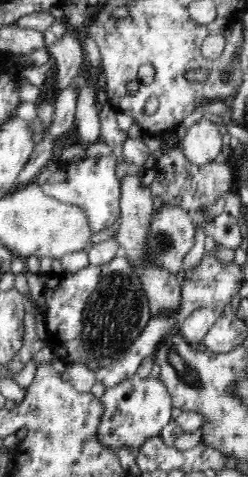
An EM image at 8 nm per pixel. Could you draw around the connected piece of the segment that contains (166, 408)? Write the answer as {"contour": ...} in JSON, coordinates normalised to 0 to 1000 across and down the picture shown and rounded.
{"contour":[[[540,786],[452,813],[427,813],[399,839],[415,849],[415,862],[387,916],[460,950],[492,933],[552,948],[552,939],[577,933],[593,918],[645,912],[694,878],[694,830],[645,792],[597,788],[569,795]]]}

